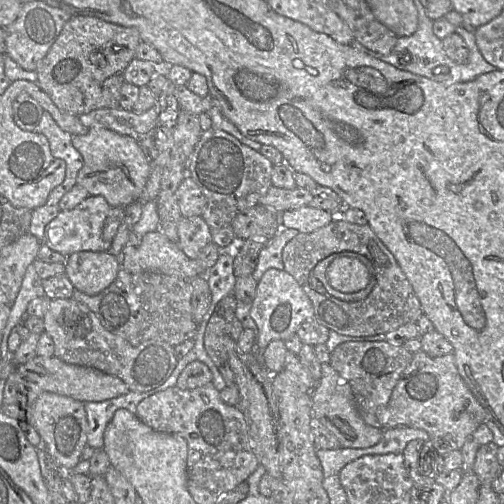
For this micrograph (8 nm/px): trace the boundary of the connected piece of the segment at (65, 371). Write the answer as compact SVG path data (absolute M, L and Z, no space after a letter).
M36 356L25 364L15 366L7 380L15 385L19 393L27 397L29 404L45 392L67 396L81 402L102 402L130 391L125 382L113 375L89 367L67 364L56 357Z

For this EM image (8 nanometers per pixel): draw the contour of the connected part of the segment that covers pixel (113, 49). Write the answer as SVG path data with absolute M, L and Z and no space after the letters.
M72 16L64 25L46 56L37 67L37 84L63 112L80 116L100 108L119 107L120 90L125 82L124 72L135 58L135 51L141 42L136 27L125 27L107 22L95 16Z

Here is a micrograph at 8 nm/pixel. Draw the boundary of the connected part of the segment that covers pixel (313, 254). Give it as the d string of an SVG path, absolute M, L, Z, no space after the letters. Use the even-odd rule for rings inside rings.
M337 216L332 222L311 233L299 232L298 235L292 238L283 248L282 261L284 264L284 271L296 279L311 300L314 309L314 319L329 330L341 335L373 336L378 334L387 334L388 332L396 330L405 324L416 323L418 318L423 314L420 301L414 293L412 285L405 273L402 271L390 250L378 238L368 224L353 224L344 220L342 217ZM343 251L351 251L361 254L373 267L373 269L368 268L368 270L373 273L373 279L370 280L373 280L375 285L364 300L347 302L333 297L313 274L313 269L319 261L331 254L341 253Z

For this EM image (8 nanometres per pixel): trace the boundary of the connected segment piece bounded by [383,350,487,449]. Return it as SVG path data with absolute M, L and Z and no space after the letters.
M420 350L413 354L392 391L383 414L383 429L418 428L426 431L430 440L451 436L460 449L486 420L487 413L458 372L454 354L431 357Z

